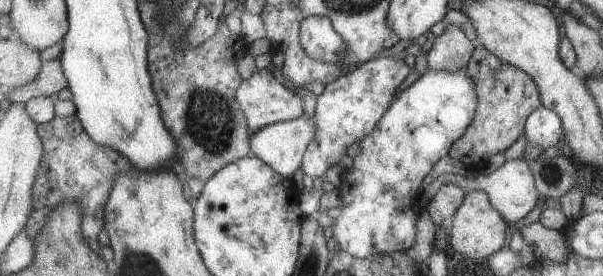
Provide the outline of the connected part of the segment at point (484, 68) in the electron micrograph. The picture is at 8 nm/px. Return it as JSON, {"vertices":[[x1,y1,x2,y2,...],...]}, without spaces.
{"vertices":[[479,43,467,73,477,87,478,111,467,133,454,144,450,157,470,170,483,170,493,155,507,151,523,135,528,119,543,103,535,79,523,69,502,61]]}

